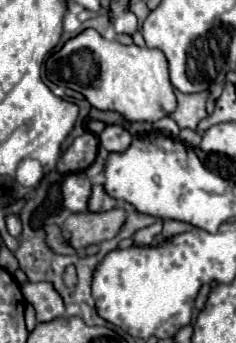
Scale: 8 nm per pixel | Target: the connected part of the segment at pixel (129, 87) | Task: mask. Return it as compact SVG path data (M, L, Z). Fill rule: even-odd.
M84 29L72 39L68 39L62 49L49 55L46 62L59 63L67 61L73 52L80 49L88 49L94 59L100 63L100 71L92 87L82 87L84 81L80 81L80 92L92 107L100 111L116 111L126 119L126 125L134 121L144 121L144 123L156 123L164 115L174 113L176 109L176 95L174 87L170 83L168 75L168 61L160 49L148 49L148 47L138 47L138 45L122 45L118 41L108 41L104 39L98 31L94 29Z

